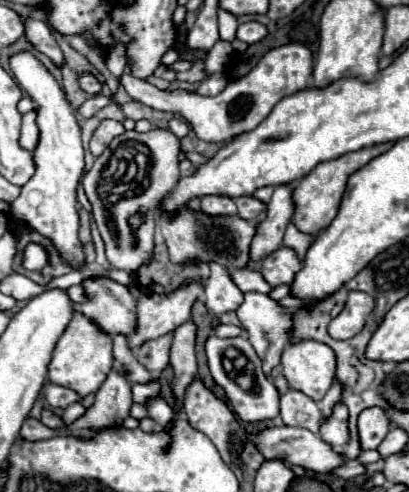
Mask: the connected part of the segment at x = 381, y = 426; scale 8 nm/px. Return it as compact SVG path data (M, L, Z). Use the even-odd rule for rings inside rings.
M370 407L358 417L358 441L360 449L376 449L382 443L382 437L390 431L390 421L380 407Z

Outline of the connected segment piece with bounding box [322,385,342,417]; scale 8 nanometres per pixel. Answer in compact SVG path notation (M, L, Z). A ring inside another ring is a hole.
M332 385L330 391L326 393L326 397L322 399L322 409L324 409L324 417L330 415L330 409L340 401L340 395L342 395L342 389L338 389L338 385Z

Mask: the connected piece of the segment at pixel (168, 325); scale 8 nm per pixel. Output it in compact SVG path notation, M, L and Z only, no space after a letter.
M186 281L176 291L166 295L144 293L138 301L138 333L134 333L130 349L136 351L142 341L160 337L186 323L190 319L192 303L200 297L202 291L202 281Z

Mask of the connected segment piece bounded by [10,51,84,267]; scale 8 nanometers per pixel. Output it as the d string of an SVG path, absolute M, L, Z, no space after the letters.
M18 51L10 55L10 71L22 87L24 93L36 103L36 123L40 129L40 141L34 151L36 173L22 187L20 197L10 205L14 219L20 219L50 237L60 251L62 259L72 267L84 263L82 245L78 245L78 213L76 213L76 187L84 173L84 149L80 141L80 125L74 109L52 73L42 65L42 61L32 51Z

